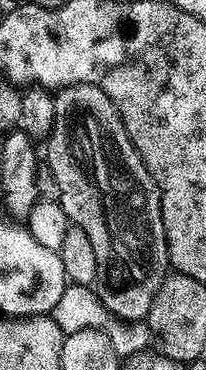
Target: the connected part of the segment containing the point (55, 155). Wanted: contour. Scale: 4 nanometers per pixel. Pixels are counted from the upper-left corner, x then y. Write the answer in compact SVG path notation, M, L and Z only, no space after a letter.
M63 114L56 115L51 126L51 133L46 136L47 156L45 163L49 170L53 170L53 178L57 178L57 190L59 191L59 205L65 210L65 214L71 219L74 227L85 230L93 246L93 254L97 254L97 274L100 280L111 280L113 276L113 257L111 254L111 239L109 238L109 226L107 225L107 213L103 210L103 198L94 179L91 180L83 173L81 165L75 161L71 153L71 128Z

